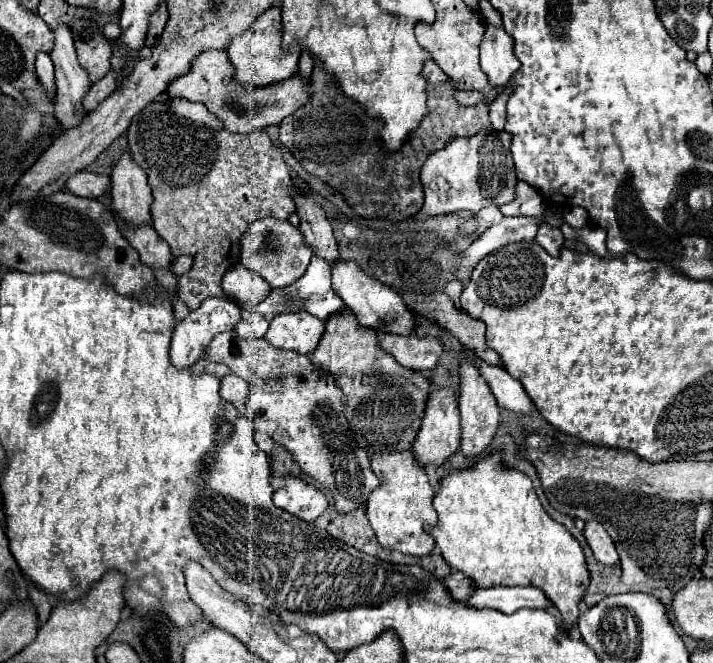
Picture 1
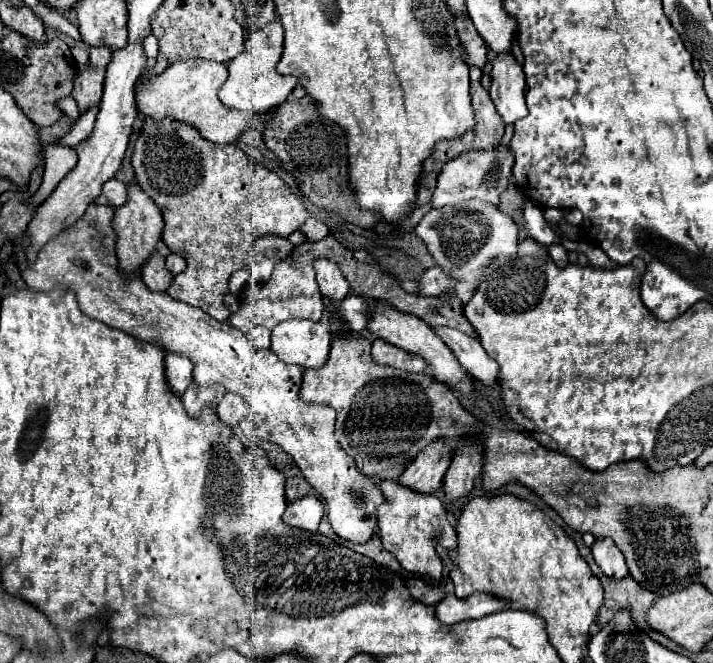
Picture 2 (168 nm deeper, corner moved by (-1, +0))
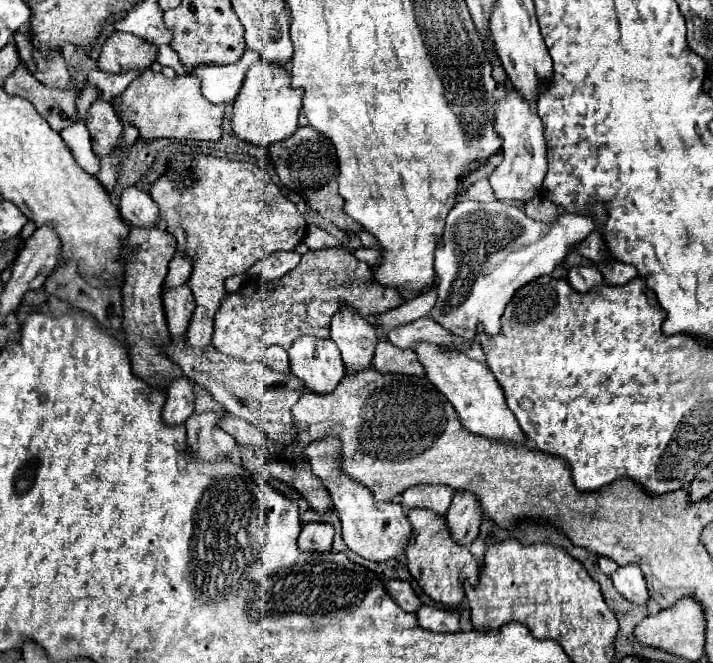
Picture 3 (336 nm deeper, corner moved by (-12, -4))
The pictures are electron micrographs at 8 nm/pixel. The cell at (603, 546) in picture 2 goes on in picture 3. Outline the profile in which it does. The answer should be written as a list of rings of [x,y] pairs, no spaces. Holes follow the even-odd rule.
[[[634,563],[618,567],[618,571],[610,577],[616,591],[626,597],[628,601],[636,603],[636,605],[646,605],[648,603],[648,589],[646,589],[646,581],[644,575],[640,571],[640,567],[636,567]]]

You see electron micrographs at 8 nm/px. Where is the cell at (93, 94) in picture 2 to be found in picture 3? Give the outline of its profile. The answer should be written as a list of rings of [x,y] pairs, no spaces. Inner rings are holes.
[[[96,99],[86,115],[86,127],[94,139],[94,153],[98,157],[110,153],[122,131],[122,121],[116,117],[112,105],[104,99]]]

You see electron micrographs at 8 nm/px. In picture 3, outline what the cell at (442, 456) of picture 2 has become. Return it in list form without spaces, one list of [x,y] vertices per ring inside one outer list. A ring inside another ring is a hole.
[[[420,485],[420,487],[410,487],[408,491],[402,493],[402,507],[412,509],[434,509],[438,515],[446,515],[448,505],[454,497],[452,487],[440,487],[440,485]]]

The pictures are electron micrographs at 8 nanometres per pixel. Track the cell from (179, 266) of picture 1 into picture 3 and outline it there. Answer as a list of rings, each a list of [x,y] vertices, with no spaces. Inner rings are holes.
[[[174,255],[174,259],[170,261],[170,269],[168,269],[168,275],[166,275],[166,281],[164,285],[166,287],[178,287],[178,285],[184,285],[190,277],[190,271],[192,271],[192,265],[188,259],[180,257],[180,255]]]

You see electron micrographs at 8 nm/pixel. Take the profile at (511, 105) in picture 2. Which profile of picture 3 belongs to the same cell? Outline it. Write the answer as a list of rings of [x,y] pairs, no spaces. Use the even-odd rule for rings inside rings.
[[[506,89],[500,99],[496,99],[496,133],[502,139],[502,161],[496,171],[488,177],[498,199],[506,201],[530,201],[540,193],[542,179],[546,175],[546,143],[544,125],[538,113],[524,103],[516,89]]]

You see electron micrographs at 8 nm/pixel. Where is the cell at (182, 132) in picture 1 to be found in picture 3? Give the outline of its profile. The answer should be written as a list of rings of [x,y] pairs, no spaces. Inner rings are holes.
[[[178,151],[168,159],[166,173],[152,183],[150,197],[158,205],[162,205],[160,219],[178,241],[176,253],[192,259],[194,269],[188,279],[188,287],[192,289],[196,309],[192,313],[188,333],[186,333],[190,347],[204,347],[212,339],[214,315],[228,295],[224,289],[224,281],[228,277],[246,273],[256,261],[268,257],[278,249],[280,251],[294,249],[306,237],[306,221],[304,221],[304,215],[298,211],[296,203],[290,201],[280,191],[280,187],[270,179],[270,175],[254,163]]]

